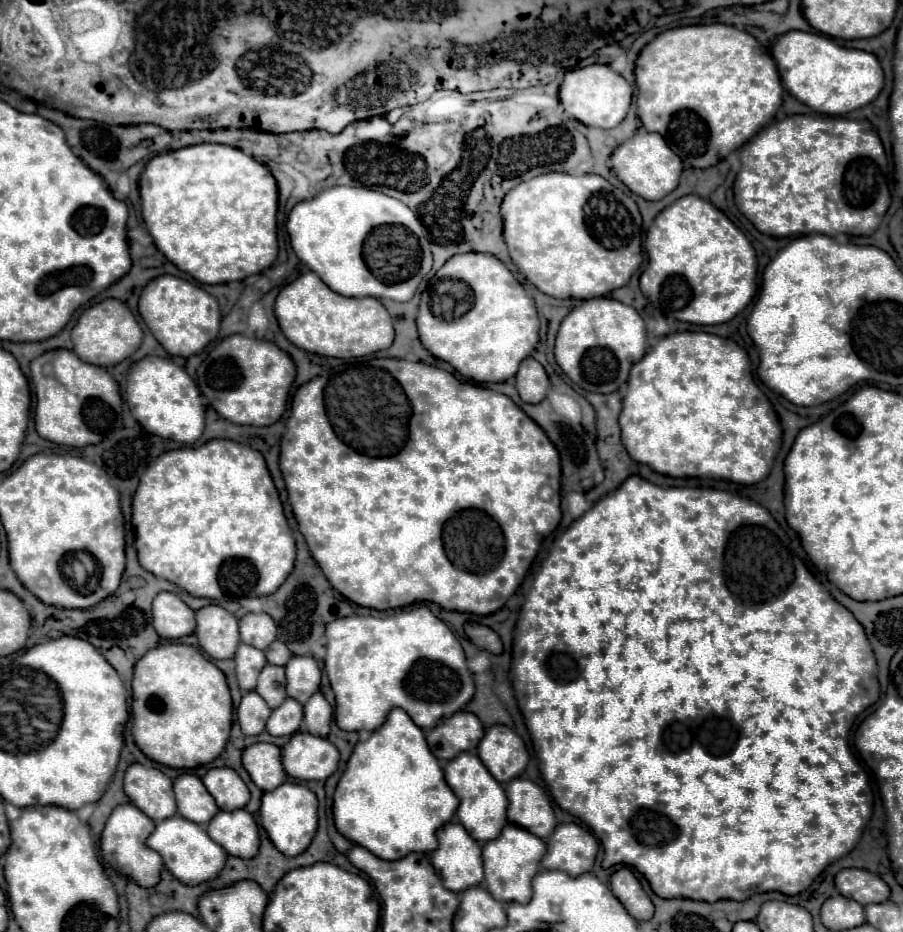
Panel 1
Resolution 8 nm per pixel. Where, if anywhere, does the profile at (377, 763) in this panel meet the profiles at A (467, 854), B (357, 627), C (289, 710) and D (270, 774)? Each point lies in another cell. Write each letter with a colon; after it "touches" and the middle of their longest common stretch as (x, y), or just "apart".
A: touches (437, 833)
B: touches (405, 712)
C: apart
D: apart

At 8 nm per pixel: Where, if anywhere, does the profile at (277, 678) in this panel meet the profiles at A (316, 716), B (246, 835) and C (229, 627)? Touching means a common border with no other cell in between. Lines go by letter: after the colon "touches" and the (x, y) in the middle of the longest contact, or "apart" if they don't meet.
A: apart
B: apart
C: apart

